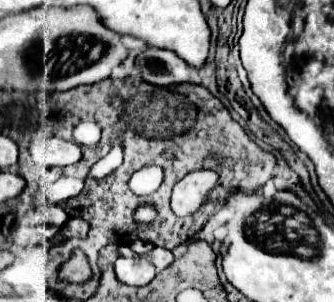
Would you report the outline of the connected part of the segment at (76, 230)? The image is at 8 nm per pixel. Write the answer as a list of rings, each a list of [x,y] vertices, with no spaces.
[[[71,217],[65,227],[63,227],[65,233],[61,233],[63,239],[71,239],[71,237],[87,237],[89,233],[89,223],[85,219],[79,219],[79,217]]]

